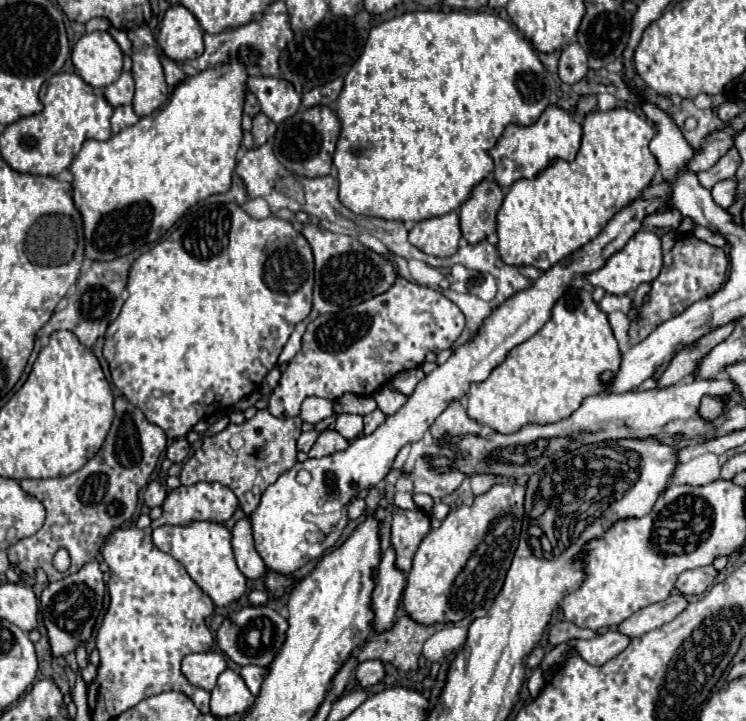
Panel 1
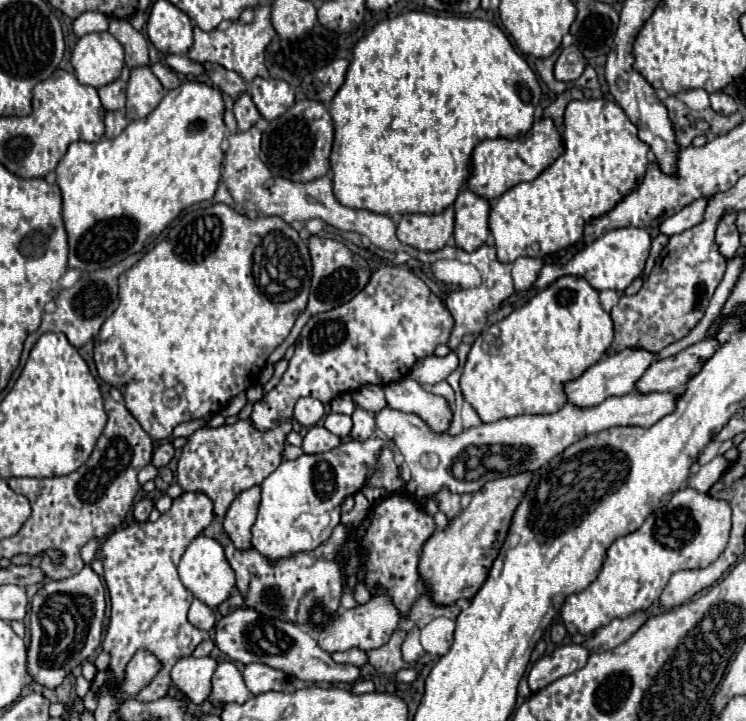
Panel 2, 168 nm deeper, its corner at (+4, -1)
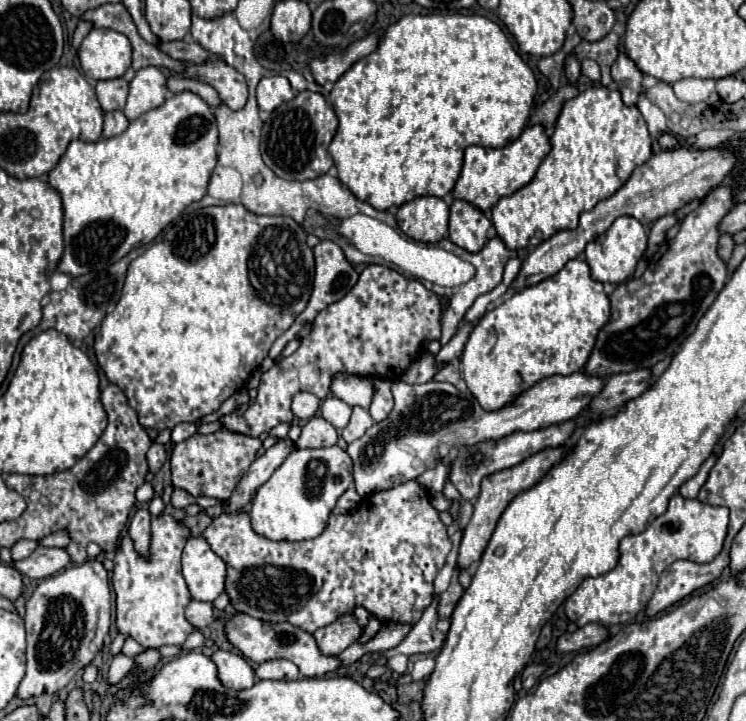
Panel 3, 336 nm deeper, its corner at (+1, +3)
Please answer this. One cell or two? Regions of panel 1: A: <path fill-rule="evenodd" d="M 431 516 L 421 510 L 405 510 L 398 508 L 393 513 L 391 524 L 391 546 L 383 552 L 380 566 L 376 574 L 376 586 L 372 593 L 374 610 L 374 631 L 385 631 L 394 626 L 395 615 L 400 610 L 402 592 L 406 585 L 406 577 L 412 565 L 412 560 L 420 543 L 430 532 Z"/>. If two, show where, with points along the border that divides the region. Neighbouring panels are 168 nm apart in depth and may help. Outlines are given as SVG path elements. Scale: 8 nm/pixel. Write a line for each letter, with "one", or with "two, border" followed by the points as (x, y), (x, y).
A: two, border (391, 546), (395, 551), (395, 564), (406, 574)

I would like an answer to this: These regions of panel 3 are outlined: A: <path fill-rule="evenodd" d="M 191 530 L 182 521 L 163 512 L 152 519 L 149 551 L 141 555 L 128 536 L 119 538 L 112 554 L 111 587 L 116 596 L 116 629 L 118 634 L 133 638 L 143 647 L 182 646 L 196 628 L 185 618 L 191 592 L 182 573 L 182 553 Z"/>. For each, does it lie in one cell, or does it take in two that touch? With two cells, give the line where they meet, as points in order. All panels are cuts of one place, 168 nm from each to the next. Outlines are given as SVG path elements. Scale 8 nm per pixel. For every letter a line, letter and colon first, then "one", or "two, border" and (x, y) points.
A: one

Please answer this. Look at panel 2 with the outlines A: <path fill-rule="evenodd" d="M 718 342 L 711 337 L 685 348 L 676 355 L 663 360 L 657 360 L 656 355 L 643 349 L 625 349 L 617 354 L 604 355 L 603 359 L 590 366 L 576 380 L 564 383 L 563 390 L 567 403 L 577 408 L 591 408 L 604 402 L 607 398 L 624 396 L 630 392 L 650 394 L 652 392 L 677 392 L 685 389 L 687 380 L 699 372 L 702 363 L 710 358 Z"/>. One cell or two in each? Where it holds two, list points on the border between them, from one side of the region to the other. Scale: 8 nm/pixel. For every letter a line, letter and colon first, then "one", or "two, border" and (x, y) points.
A: two, border (655, 358), (635, 382), (635, 390)

